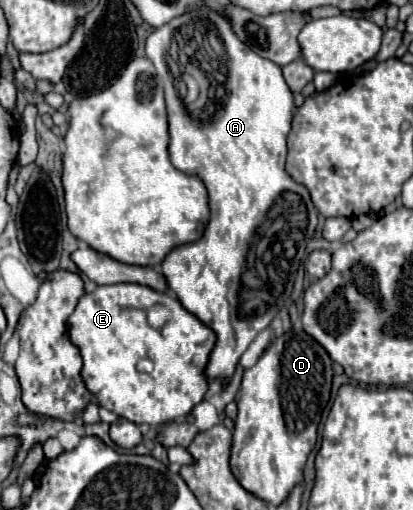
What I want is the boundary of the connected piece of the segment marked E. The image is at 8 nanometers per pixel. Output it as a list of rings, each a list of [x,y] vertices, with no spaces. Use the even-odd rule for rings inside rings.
[[[141,284],[97,286],[91,294],[83,294],[75,312],[67,320],[69,338],[79,348],[83,368],[81,376],[87,390],[105,410],[127,418],[135,424],[157,426],[187,416],[207,392],[205,366],[215,346],[215,334],[191,312],[187,312],[175,296],[157,292]]]

